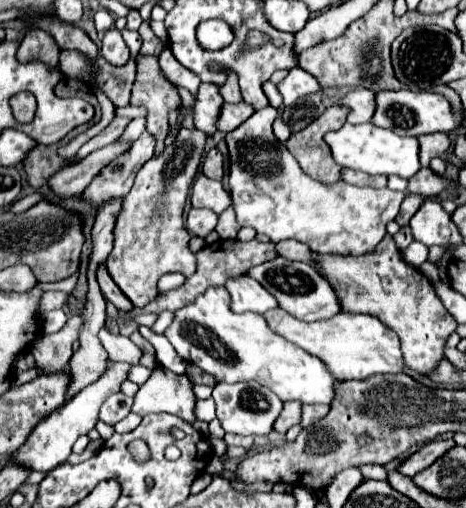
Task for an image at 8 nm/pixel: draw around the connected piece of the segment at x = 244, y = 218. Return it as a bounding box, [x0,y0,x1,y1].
[227,108,405,256]

